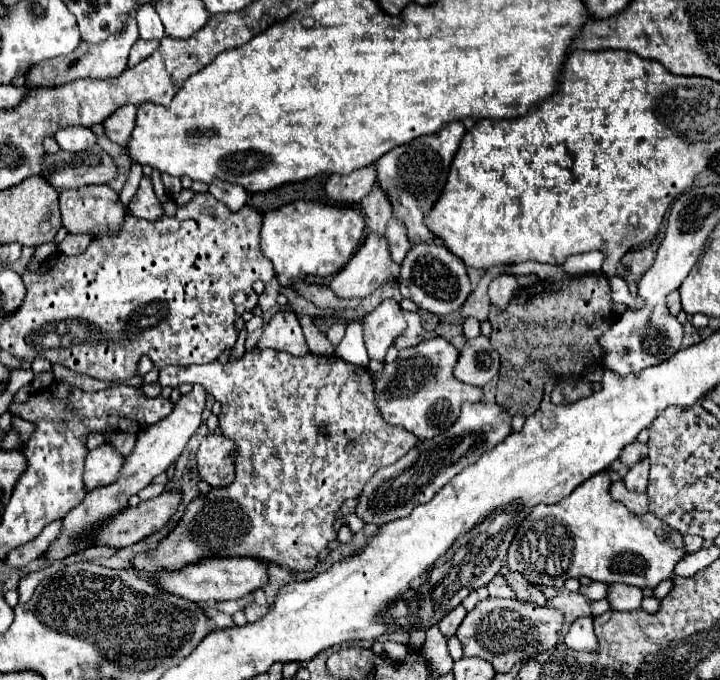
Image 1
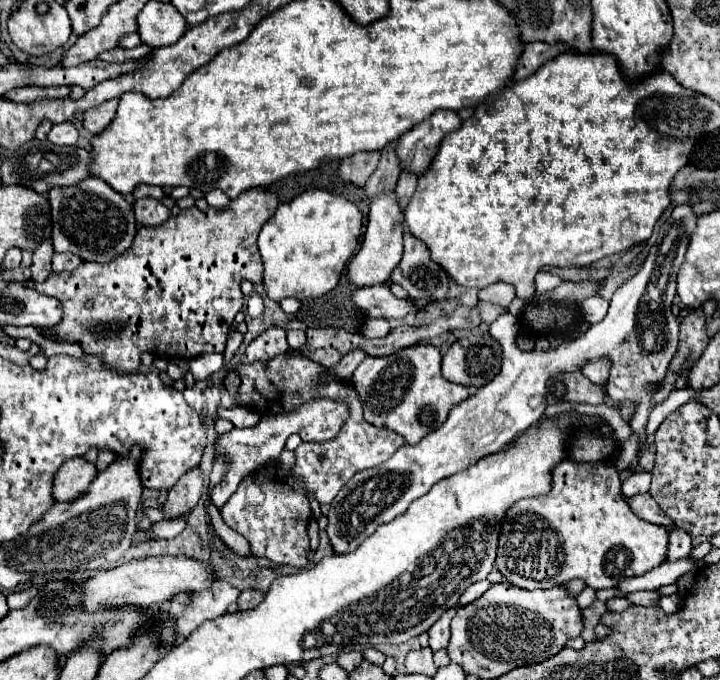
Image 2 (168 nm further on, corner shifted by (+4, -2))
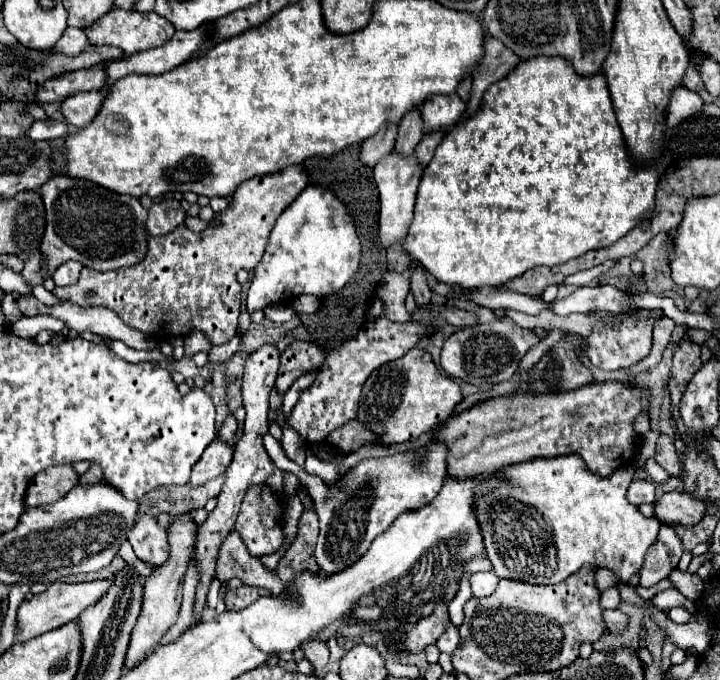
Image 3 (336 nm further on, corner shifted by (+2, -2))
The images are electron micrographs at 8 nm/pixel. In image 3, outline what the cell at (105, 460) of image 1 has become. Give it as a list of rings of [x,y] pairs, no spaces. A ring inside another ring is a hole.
[[[52,466],[48,470],[42,470],[32,478],[32,482],[26,488],[24,494],[24,506],[42,506],[52,504],[60,500],[72,486],[78,484],[78,474],[72,470],[72,466]]]

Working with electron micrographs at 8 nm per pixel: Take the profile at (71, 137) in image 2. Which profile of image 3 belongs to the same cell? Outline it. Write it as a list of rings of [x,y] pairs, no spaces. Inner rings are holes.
[[[34,120],[32,126],[26,130],[26,136],[32,140],[54,140],[54,138],[64,138],[68,134],[66,122],[56,122],[56,120]]]

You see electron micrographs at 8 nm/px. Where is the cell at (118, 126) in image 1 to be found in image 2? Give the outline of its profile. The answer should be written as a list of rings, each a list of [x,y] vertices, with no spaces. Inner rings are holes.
[[[106,100],[102,106],[86,110],[84,112],[86,130],[90,130],[92,134],[104,132],[112,124],[112,120],[116,116],[116,110],[118,110],[118,100]]]

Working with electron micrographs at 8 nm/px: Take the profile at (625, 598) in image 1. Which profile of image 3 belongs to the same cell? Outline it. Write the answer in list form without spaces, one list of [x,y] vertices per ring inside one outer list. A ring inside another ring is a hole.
[[[674,588],[656,594],[652,600],[654,600],[654,604],[656,604],[660,610],[664,610],[664,612],[668,612],[670,608],[676,608],[676,606],[686,608],[688,612],[694,612],[694,610],[698,608],[698,602],[688,600],[686,596],[682,596],[682,594],[680,594],[678,590],[674,590]]]

